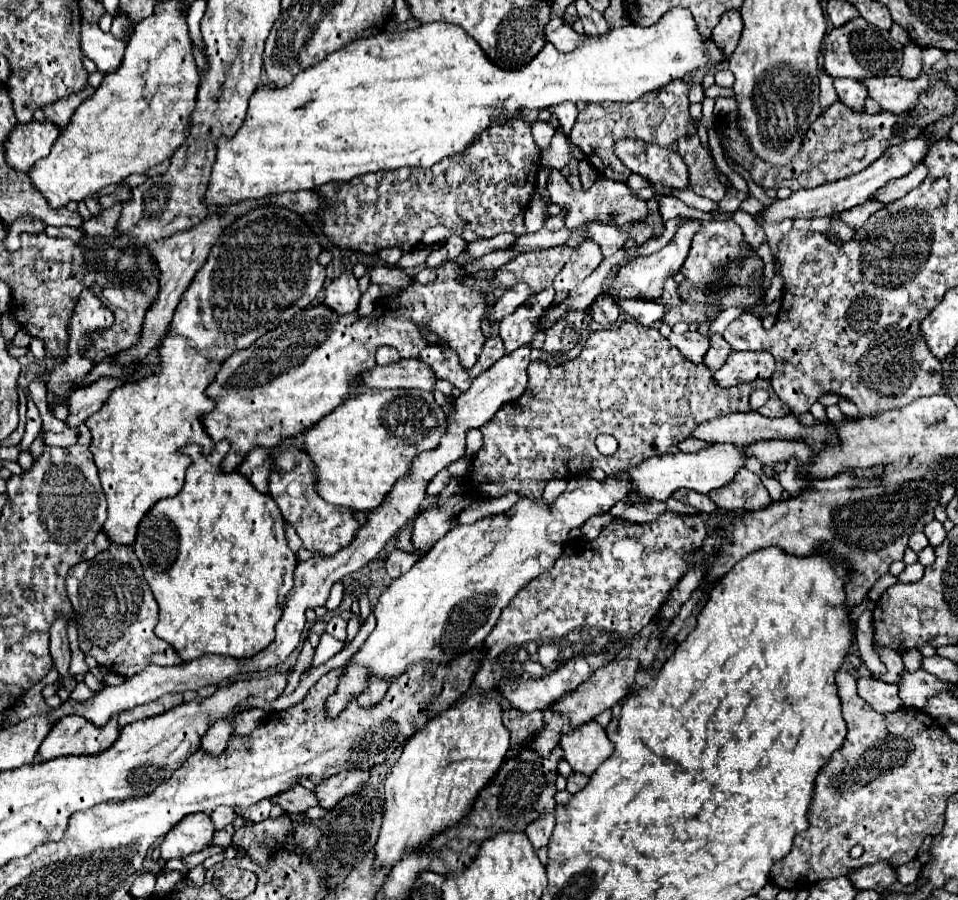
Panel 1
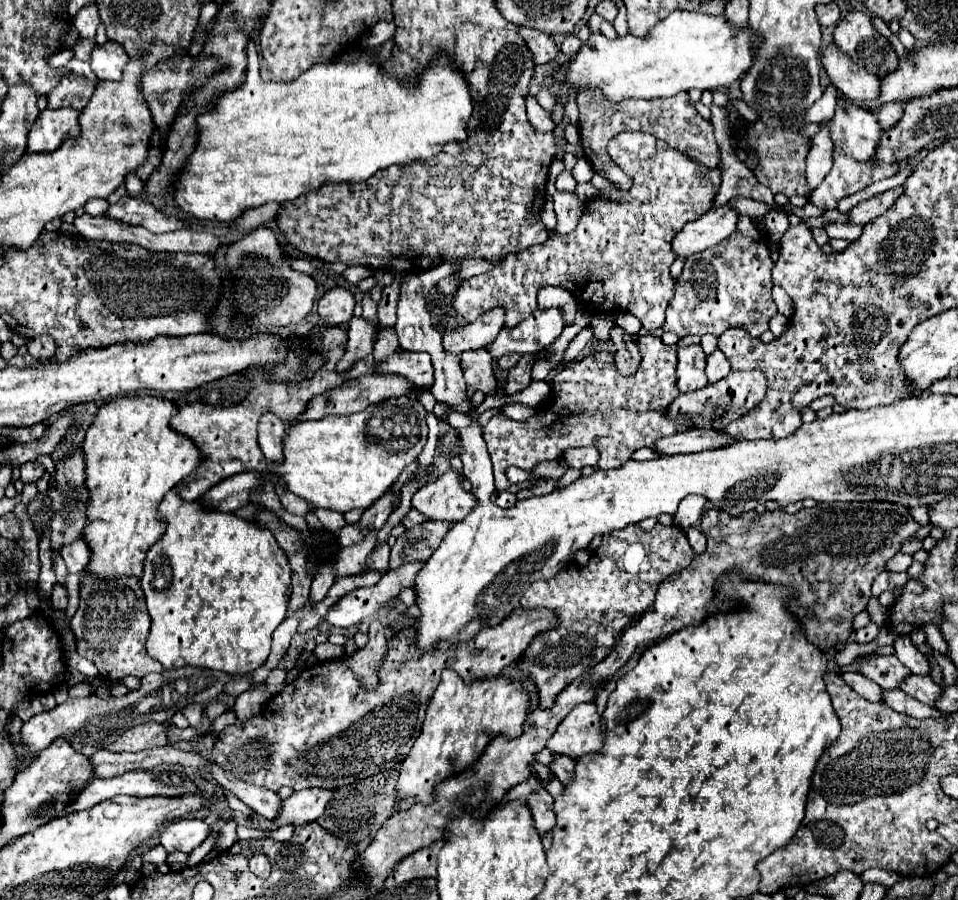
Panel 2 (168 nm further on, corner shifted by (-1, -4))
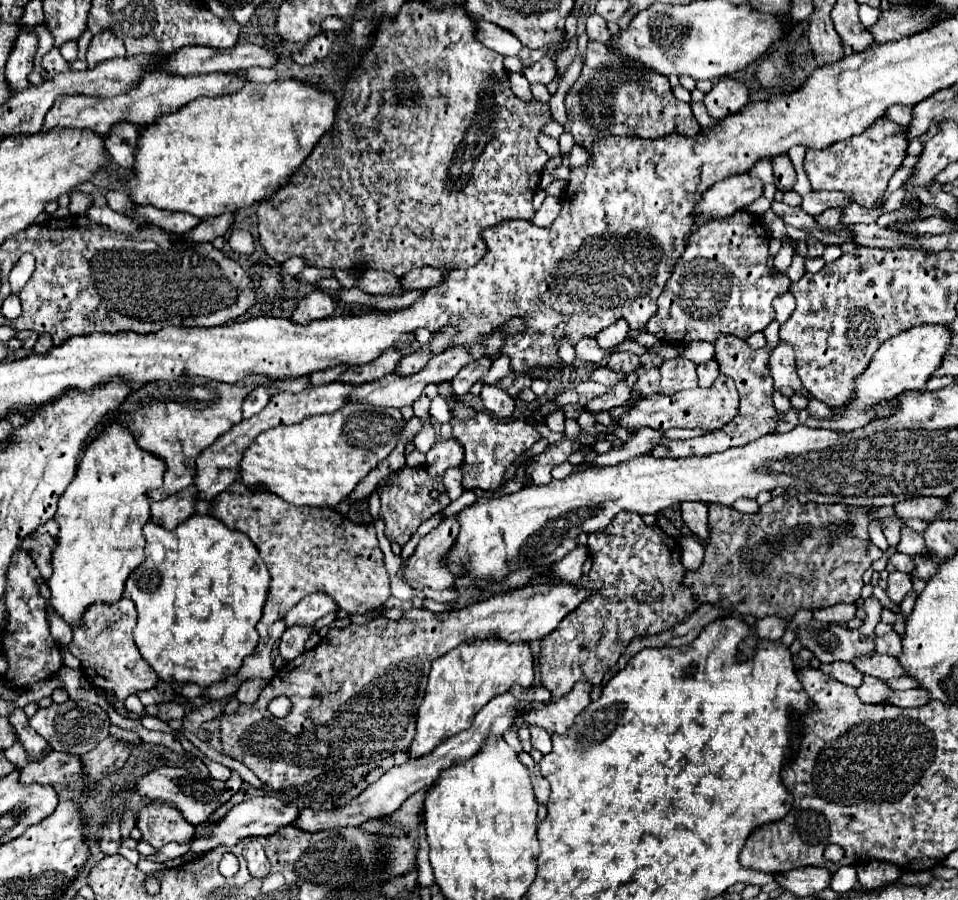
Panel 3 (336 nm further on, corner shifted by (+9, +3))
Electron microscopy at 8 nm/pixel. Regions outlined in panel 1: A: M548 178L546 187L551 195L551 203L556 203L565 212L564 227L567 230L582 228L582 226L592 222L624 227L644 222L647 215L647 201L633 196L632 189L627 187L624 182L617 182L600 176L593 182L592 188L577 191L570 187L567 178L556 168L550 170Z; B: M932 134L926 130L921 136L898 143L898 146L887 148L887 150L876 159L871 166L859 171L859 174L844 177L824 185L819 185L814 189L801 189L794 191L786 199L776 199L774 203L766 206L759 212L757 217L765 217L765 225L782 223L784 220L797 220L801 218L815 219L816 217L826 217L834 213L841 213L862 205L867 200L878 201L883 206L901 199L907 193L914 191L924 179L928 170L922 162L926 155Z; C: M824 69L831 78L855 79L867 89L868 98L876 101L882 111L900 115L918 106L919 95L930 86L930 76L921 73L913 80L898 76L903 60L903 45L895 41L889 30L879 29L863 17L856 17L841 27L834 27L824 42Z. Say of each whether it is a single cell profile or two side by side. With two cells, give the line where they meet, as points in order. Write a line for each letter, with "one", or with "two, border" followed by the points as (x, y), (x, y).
A: one
B: two, border (921, 162), (918, 162), (905, 174), (887, 182), (870, 199)
C: two, border (897, 76), (879, 75), (859, 81)

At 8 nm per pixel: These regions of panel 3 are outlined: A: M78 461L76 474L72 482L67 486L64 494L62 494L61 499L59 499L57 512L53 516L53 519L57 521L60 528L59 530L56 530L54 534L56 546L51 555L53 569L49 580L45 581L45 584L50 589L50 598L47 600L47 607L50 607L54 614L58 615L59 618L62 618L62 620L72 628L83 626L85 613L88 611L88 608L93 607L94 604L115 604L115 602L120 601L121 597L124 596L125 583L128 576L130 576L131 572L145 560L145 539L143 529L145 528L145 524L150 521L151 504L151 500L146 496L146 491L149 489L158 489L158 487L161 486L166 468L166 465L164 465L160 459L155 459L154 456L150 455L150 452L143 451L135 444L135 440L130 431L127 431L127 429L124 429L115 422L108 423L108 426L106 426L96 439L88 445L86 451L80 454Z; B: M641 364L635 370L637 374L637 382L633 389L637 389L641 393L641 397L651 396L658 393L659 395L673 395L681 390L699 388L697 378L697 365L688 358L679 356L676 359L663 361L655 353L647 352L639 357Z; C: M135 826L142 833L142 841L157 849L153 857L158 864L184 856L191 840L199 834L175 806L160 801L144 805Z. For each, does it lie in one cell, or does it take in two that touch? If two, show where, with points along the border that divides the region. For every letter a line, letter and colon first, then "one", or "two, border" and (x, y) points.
A: one
B: two, border (663, 361), (659, 368), (658, 392)
C: two, border (190, 842), (179, 843), (170, 841), (157, 849)

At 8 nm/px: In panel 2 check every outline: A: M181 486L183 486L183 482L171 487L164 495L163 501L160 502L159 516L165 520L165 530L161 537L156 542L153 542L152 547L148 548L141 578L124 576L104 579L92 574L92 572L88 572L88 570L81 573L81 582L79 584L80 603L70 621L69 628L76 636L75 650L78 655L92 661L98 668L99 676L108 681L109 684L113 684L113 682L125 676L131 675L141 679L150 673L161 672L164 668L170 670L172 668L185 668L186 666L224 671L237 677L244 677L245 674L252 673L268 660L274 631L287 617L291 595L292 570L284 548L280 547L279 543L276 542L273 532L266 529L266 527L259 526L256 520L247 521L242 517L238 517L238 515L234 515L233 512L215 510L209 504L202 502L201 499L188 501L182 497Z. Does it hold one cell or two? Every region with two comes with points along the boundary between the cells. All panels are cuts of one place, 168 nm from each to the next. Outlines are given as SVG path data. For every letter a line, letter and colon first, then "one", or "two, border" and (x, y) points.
A: two, border (140, 578), (139, 583), (150, 617), (149, 630), (144, 646), (147, 652), (164, 667)

